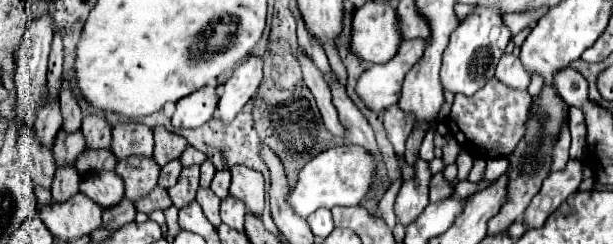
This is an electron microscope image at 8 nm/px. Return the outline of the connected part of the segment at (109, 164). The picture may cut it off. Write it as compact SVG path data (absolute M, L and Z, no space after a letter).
M87 148L79 160L77 160L77 170L79 174L87 174L93 170L113 170L117 164L117 158L111 154L111 150L105 152L93 152L91 148Z

